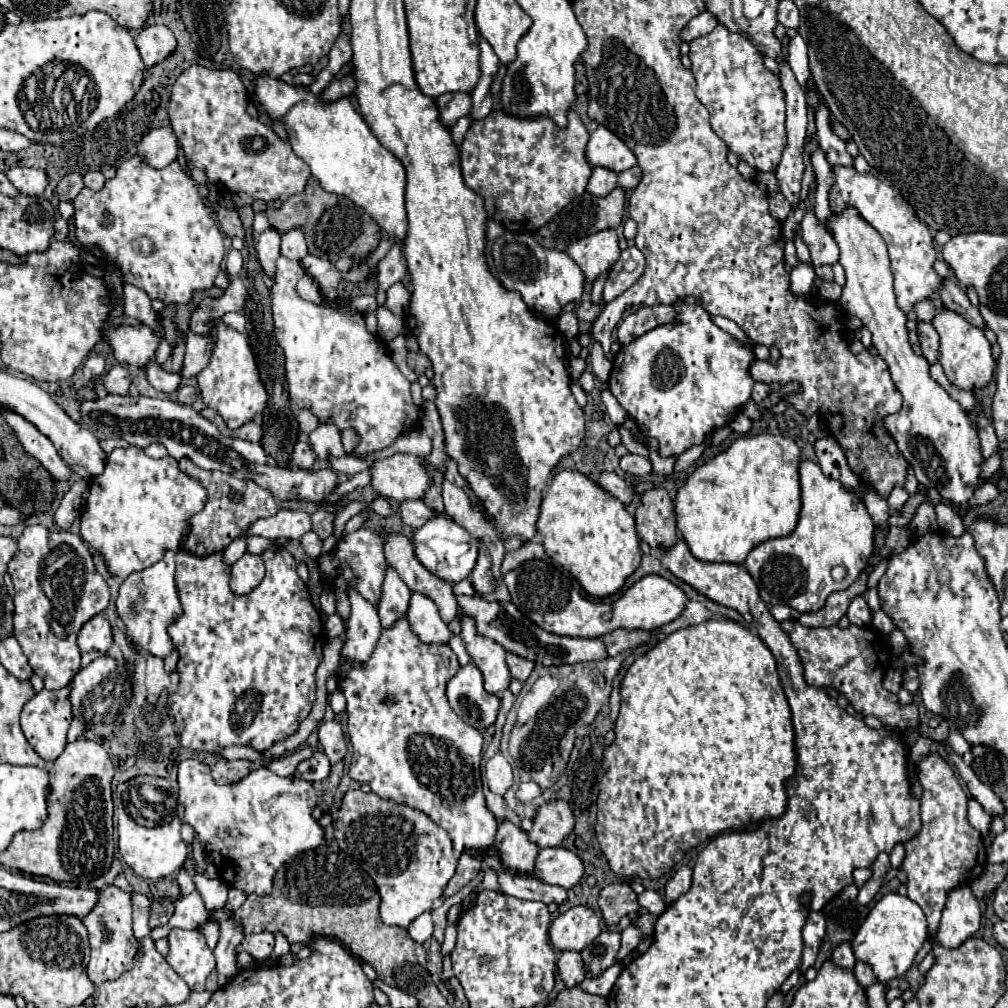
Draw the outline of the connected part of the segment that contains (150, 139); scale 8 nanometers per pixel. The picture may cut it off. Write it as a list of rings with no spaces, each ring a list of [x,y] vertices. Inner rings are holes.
[[[170,126],[150,130],[140,140],[138,152],[136,152],[136,156],[142,158],[142,162],[154,168],[166,168],[170,162],[176,160],[176,154],[178,154],[178,142]]]

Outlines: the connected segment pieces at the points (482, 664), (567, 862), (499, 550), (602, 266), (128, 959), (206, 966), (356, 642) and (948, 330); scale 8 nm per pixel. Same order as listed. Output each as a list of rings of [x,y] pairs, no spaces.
[[[468,614],[460,618],[460,624],[462,624],[460,636],[466,644],[466,650],[472,656],[476,668],[484,676],[484,688],[492,694],[500,694],[502,690],[508,688],[512,678],[506,666],[506,650],[498,642],[478,634],[474,618],[470,618]]]
[[[562,846],[542,848],[540,856],[536,860],[534,876],[538,876],[540,880],[544,880],[548,884],[572,888],[582,880],[584,864],[574,852],[570,852]]]
[[[444,482],[442,496],[444,496],[446,514],[454,522],[458,522],[464,530],[468,530],[474,538],[484,540],[484,544],[486,544],[486,548],[490,550],[490,556],[492,556],[490,574],[494,574],[494,582],[496,582],[496,586],[500,586],[502,584],[500,564],[502,564],[504,554],[506,554],[504,552],[504,540],[498,536],[492,522],[488,522],[482,512],[478,512],[470,506],[470,500],[468,500],[468,496],[462,488],[454,486],[452,482]]]
[[[602,230],[580,238],[566,252],[582,268],[586,282],[592,284],[598,276],[606,276],[620,258],[616,230]]]
[[[118,886],[102,888],[94,910],[90,910],[90,914],[82,918],[82,922],[88,930],[90,948],[92,948],[86,972],[88,972],[88,978],[94,982],[94,986],[98,988],[102,982],[116,980],[124,972],[128,972],[134,962],[136,948],[138,948],[138,942],[132,934],[132,896],[130,892]]]
[[[174,928],[168,934],[170,952],[166,962],[174,968],[190,986],[190,990],[204,990],[208,974],[216,968],[214,954],[206,946],[204,936],[198,930]]]
[[[352,588],[348,590],[348,598],[352,604],[352,614],[346,624],[346,634],[344,634],[344,646],[340,652],[340,666],[344,662],[354,662],[364,666],[366,658],[370,658],[382,626],[378,620],[378,610],[370,602],[366,602],[358,592]]]
[[[942,308],[934,318],[932,326],[936,328],[940,336],[940,364],[944,366],[944,372],[950,382],[954,382],[962,390],[978,390],[986,386],[992,380],[996,362],[990,352],[990,342],[986,340],[984,332],[976,326],[972,326],[966,318],[960,314],[954,314],[952,310]]]

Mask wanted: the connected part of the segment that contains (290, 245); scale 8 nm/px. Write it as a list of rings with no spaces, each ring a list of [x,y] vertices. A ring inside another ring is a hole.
[[[290,230],[282,234],[282,256],[290,260],[302,260],[308,254],[304,234],[300,230]]]

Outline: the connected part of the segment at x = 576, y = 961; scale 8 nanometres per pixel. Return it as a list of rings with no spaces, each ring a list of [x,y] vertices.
[[[564,952],[558,960],[558,972],[568,988],[576,986],[578,982],[582,982],[586,978],[586,968],[584,968],[582,956],[578,952]]]

